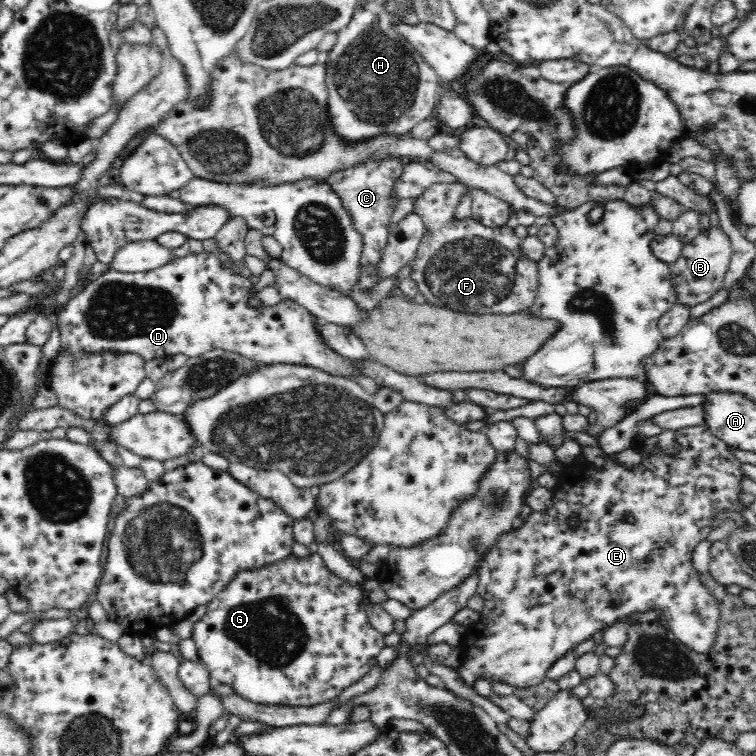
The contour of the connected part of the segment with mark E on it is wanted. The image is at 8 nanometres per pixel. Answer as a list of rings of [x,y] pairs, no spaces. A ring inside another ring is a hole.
[[[706,424],[675,430],[674,441],[676,441],[676,452],[674,454],[663,452],[657,445],[648,453],[643,451],[643,443],[632,446],[642,455],[642,462],[638,466],[632,466],[632,468],[622,466],[615,460],[615,454],[604,456],[602,468],[596,468],[592,464],[580,460],[580,458],[566,462],[564,471],[558,476],[556,486],[552,489],[552,506],[543,511],[527,510],[524,524],[515,525],[512,530],[500,536],[492,548],[492,552],[486,556],[486,560],[478,568],[480,586],[478,586],[477,596],[484,600],[480,618],[467,628],[460,644],[464,657],[463,664],[459,667],[460,676],[470,686],[474,684],[476,678],[480,677],[489,680],[491,683],[502,680],[502,682],[513,687],[518,686],[518,688],[536,686],[547,677],[549,669],[558,659],[567,652],[572,652],[578,644],[592,639],[596,632],[603,632],[604,629],[616,624],[619,620],[626,620],[630,615],[652,610],[662,611],[666,625],[674,633],[678,642],[696,653],[706,654],[710,652],[718,638],[721,610],[716,598],[708,591],[706,584],[701,579],[702,575],[694,568],[692,557],[696,546],[700,542],[708,540],[710,532],[716,529],[713,525],[713,518],[719,513],[741,511],[748,507],[741,501],[741,494],[744,493],[741,484],[743,478],[746,477],[743,473],[744,462],[738,460],[732,449],[723,440],[714,436]],[[573,516],[578,517],[577,524],[574,525],[570,521],[570,517]]]

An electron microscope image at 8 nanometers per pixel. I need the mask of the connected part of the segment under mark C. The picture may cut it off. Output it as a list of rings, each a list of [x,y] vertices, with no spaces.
[[[388,157],[387,159],[380,159],[379,161],[368,161],[367,163],[356,165],[355,167],[344,169],[343,171],[334,172],[330,178],[325,182],[332,188],[332,191],[340,197],[342,201],[342,207],[344,211],[350,215],[350,219],[354,225],[354,228],[358,233],[360,233],[360,243],[362,243],[362,252],[360,252],[360,263],[363,271],[361,272],[361,277],[357,282],[361,288],[366,290],[367,288],[372,288],[376,282],[378,282],[378,277],[374,275],[376,272],[376,264],[386,248],[388,242],[388,226],[390,226],[390,216],[394,212],[394,197],[390,197],[391,193],[395,190],[395,185],[397,184],[400,176],[402,175],[403,165],[405,160],[398,157]]]

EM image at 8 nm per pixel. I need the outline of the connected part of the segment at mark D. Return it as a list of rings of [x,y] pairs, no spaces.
[[[205,251],[181,258],[174,256],[168,264],[148,272],[125,273],[108,268],[77,290],[61,309],[57,319],[60,323],[61,348],[68,352],[134,352],[144,360],[168,358],[174,354],[197,357],[220,349],[264,365],[308,365],[347,379],[365,375],[361,372],[361,364],[367,359],[352,360],[326,346],[316,332],[314,316],[301,304],[290,299],[277,299],[263,308],[248,307],[248,290],[252,286],[248,277],[223,268],[213,253]]]

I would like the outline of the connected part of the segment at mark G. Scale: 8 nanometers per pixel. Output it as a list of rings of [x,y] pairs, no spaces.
[[[312,554],[308,558],[298,558],[298,556],[292,555],[288,560],[282,560],[280,563],[240,572],[238,576],[234,577],[232,584],[224,592],[220,592],[216,596],[216,600],[212,600],[212,603],[208,604],[204,617],[194,623],[191,639],[196,643],[197,656],[208,668],[213,683],[228,684],[232,687],[234,694],[252,703],[268,706],[308,707],[333,700],[344,688],[348,688],[364,678],[375,666],[375,659],[385,645],[384,635],[368,622],[366,609],[370,604],[361,588],[352,586],[345,580],[336,577],[334,573],[329,572],[320,554]]]

